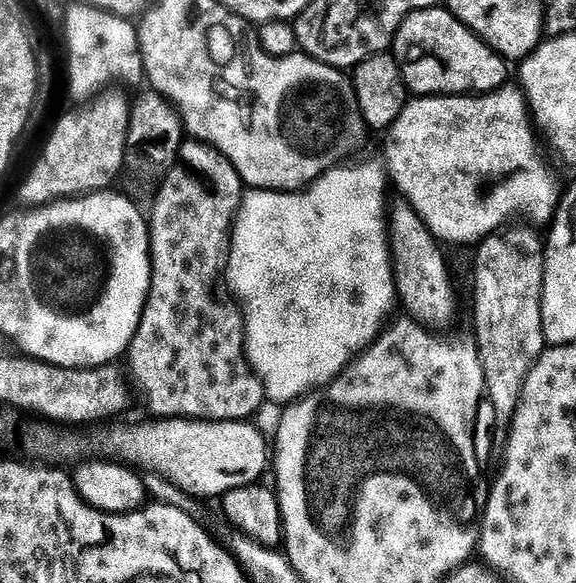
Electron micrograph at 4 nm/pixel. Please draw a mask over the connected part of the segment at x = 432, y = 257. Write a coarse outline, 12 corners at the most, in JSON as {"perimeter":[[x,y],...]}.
{"perimeter":[[407,203],[388,216],[398,298],[425,330],[457,297],[442,246]]}

